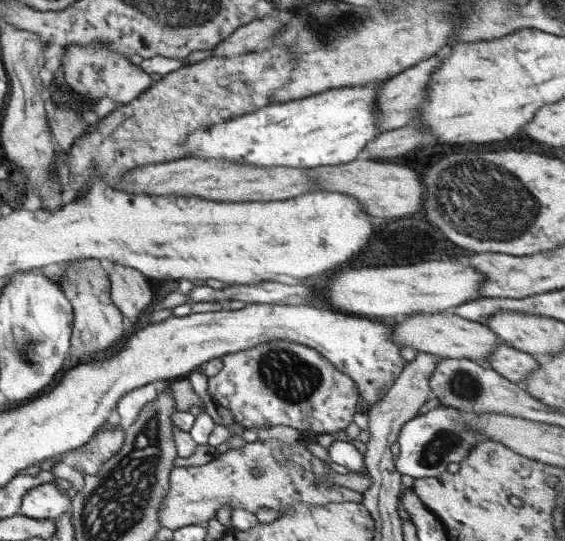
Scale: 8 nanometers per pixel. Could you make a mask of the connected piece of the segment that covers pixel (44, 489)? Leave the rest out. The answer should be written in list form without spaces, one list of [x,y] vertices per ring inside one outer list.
[[[54,481],[30,488],[30,490],[23,495],[22,505],[18,514],[36,519],[56,519],[62,514],[70,512],[71,509],[72,498],[63,491],[63,487],[57,487],[56,481]]]

